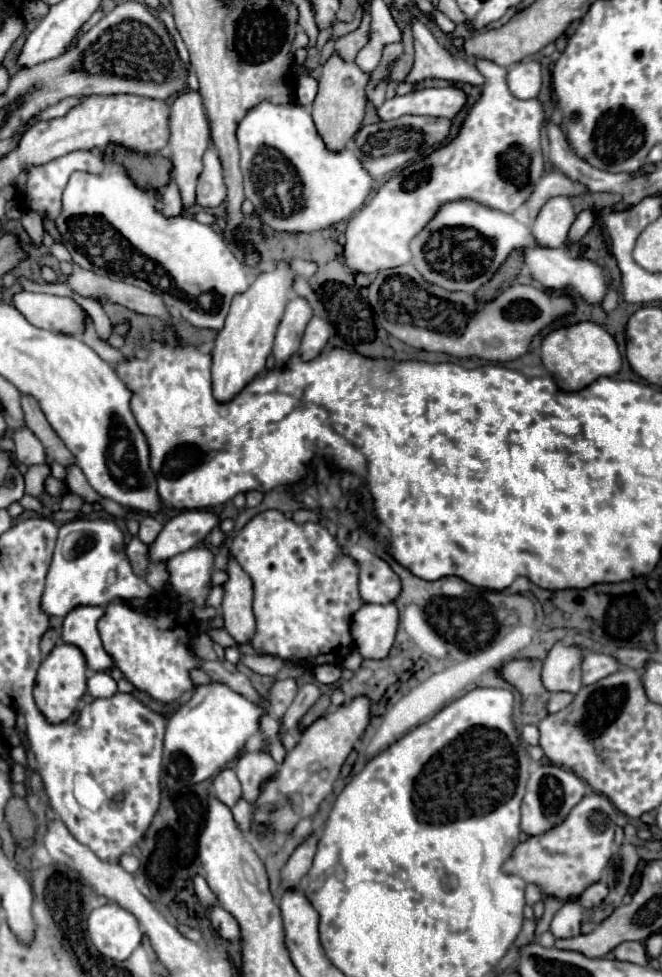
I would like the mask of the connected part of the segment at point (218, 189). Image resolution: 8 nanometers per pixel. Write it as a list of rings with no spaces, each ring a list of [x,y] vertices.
[[[207,149],[203,155],[203,173],[197,183],[197,203],[201,207],[217,207],[225,201],[227,189],[223,183],[223,169],[215,149]]]

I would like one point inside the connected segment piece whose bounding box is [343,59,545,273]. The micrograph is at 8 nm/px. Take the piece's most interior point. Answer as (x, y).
(496, 160)

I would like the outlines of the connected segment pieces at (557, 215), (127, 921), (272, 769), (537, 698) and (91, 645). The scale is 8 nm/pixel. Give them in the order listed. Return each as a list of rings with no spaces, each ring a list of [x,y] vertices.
[[[551,197],[539,211],[531,231],[535,239],[545,247],[561,247],[575,221],[575,211],[569,197]]]
[[[117,903],[97,907],[89,915],[87,931],[97,951],[115,961],[125,961],[143,939],[139,921]]]
[[[245,751],[235,761],[235,773],[243,787],[243,797],[253,803],[259,795],[259,787],[265,779],[277,773],[277,763],[265,751]]]
[[[513,659],[499,669],[509,685],[513,685],[521,695],[521,721],[535,723],[547,717],[547,699],[549,691],[541,683],[541,661],[539,659]]]
[[[77,607],[73,609],[63,623],[63,641],[75,645],[91,671],[107,671],[113,665],[111,655],[103,649],[101,637],[97,631],[97,621],[105,615],[103,607]]]

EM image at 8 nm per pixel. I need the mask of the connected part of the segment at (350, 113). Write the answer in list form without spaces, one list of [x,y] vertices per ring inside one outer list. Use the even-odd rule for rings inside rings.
[[[331,55],[331,59],[323,67],[323,73],[319,79],[319,93],[313,103],[313,121],[323,141],[335,151],[343,149],[361,127],[361,119],[367,105],[365,103],[367,79],[369,79],[367,73],[363,73],[355,63],[343,61],[339,55]]]

